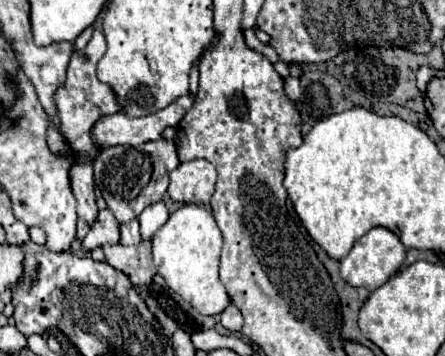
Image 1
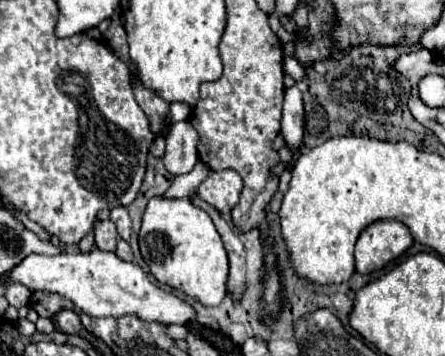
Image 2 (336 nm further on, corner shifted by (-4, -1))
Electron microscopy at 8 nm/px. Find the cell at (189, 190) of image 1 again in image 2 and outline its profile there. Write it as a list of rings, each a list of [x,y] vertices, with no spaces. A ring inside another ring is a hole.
[[[210,171],[210,175],[200,183],[198,197],[216,207],[220,213],[230,213],[230,209],[238,203],[242,191],[242,179],[236,171]]]

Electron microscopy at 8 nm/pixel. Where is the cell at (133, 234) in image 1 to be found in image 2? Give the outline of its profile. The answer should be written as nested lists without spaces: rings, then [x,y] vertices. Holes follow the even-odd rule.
[[[116,207],[110,211],[110,219],[114,221],[114,225],[118,227],[118,235],[128,241],[130,239],[130,233],[132,233],[132,227],[130,227],[130,215],[126,211],[126,207]]]

